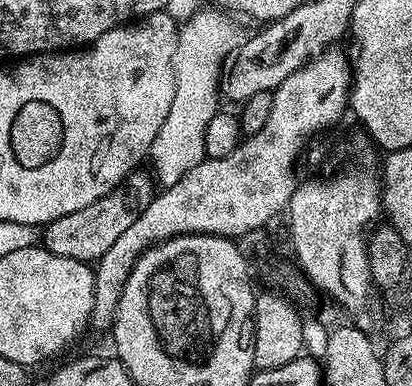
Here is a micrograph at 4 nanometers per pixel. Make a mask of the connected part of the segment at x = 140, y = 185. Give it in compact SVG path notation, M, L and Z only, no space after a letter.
M138 169L128 175L107 197L99 197L95 205L87 205L87 209L79 209L76 213L67 213L67 217L59 217L55 221L44 224L43 245L51 253L59 253L59 257L71 257L75 261L92 264L101 259L107 249L111 249L119 236L128 229L135 217L147 205L155 194L155 179L152 174Z

